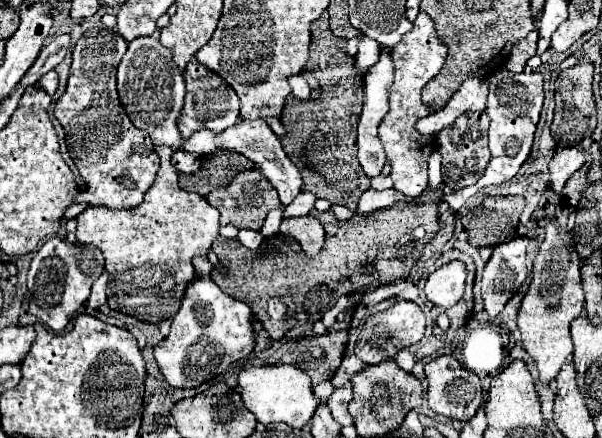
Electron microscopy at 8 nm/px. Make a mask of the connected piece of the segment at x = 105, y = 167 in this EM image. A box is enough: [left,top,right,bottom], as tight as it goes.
[53,29,159,209]

